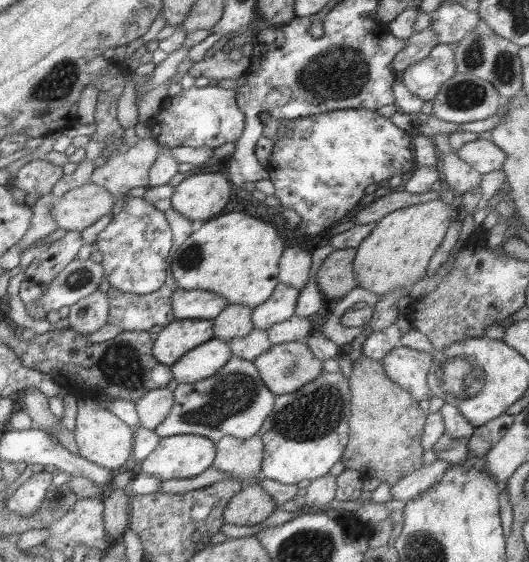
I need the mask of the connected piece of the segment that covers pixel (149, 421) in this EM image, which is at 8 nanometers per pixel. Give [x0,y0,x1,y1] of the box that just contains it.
[135,387,173,431]

